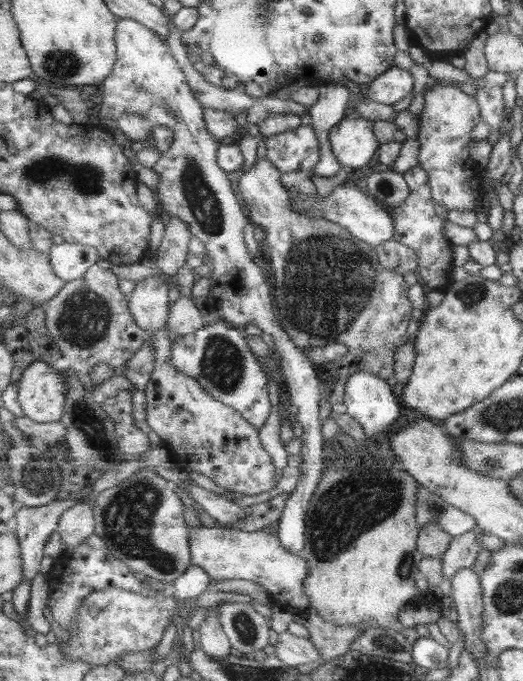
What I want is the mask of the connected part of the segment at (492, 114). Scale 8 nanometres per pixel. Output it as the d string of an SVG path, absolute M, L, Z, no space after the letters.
M483 81L480 87L475 87L475 100L480 107L482 122L487 123L487 126L491 128L491 136L486 140L495 142L499 136L497 128L501 128L502 120L504 120L501 87Z

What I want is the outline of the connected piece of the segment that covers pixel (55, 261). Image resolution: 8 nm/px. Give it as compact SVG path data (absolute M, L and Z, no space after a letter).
M73 242L55 244L49 253L53 270L65 282L83 278L93 265L100 262L97 249Z

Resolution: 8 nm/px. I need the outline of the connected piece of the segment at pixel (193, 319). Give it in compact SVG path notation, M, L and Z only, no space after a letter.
M191 296L179 297L170 306L170 315L166 328L173 336L185 336L203 328L203 314L195 306Z

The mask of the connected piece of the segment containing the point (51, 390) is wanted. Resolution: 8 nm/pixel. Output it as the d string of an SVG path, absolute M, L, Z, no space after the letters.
M35 360L22 374L18 386L18 402L25 417L35 422L57 422L65 414L68 404L68 378L63 363L49 363L47 360Z

